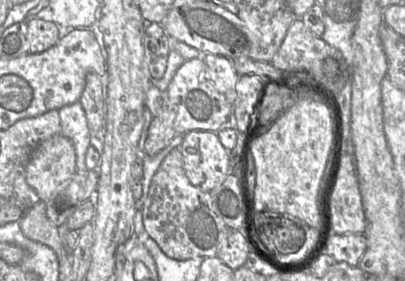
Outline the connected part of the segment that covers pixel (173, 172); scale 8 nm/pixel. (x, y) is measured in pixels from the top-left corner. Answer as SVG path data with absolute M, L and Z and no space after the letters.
M179 148L166 155L154 174L142 215L148 235L168 257L176 260L216 257L229 235L230 228L213 211L210 193L193 186L188 180Z

